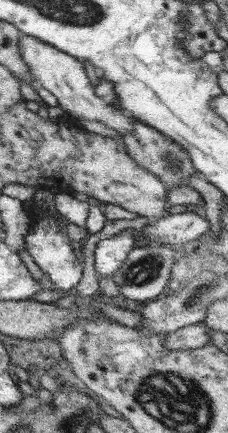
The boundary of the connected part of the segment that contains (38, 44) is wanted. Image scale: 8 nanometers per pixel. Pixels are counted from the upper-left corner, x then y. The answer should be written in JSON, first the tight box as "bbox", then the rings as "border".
{"bbox":[20,35,134,137],"border":[[[28,35],[21,37],[20,50],[37,85],[56,96],[61,109],[75,117],[80,116],[88,121],[99,121],[117,131],[122,137],[134,133],[134,118],[121,108],[113,107],[101,96],[95,95],[96,85],[93,85],[91,79],[87,77],[83,62],[80,62],[75,56],[61,51],[50,43],[45,43],[43,40]]]}

